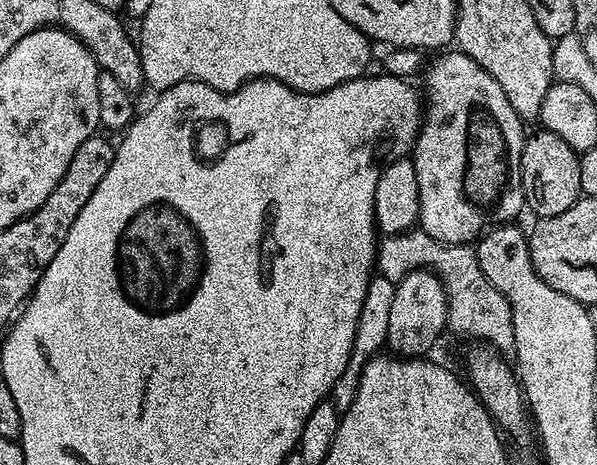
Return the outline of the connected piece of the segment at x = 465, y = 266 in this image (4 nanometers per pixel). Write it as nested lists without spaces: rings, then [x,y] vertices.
[[[419,229],[397,235],[384,235],[376,245],[375,270],[382,276],[399,281],[413,269],[434,272],[444,283],[448,298],[449,332],[465,335],[468,341],[495,347],[501,353],[514,352],[514,317],[510,301],[484,278],[478,257],[471,246],[462,243],[440,243]]]

